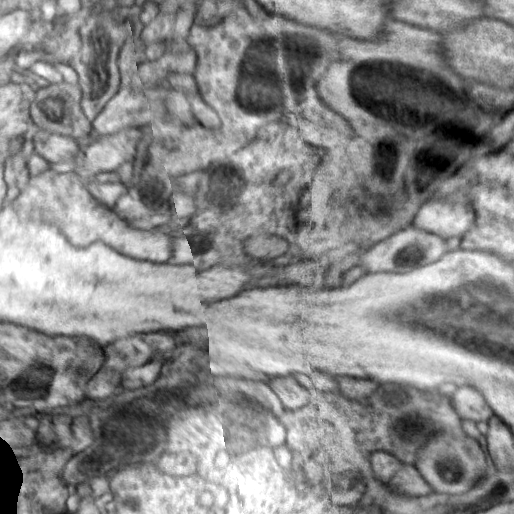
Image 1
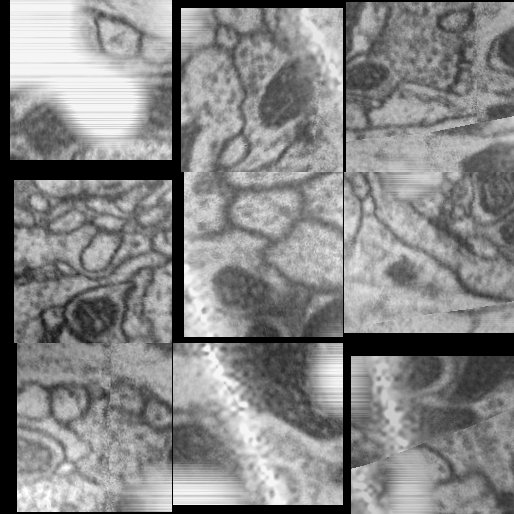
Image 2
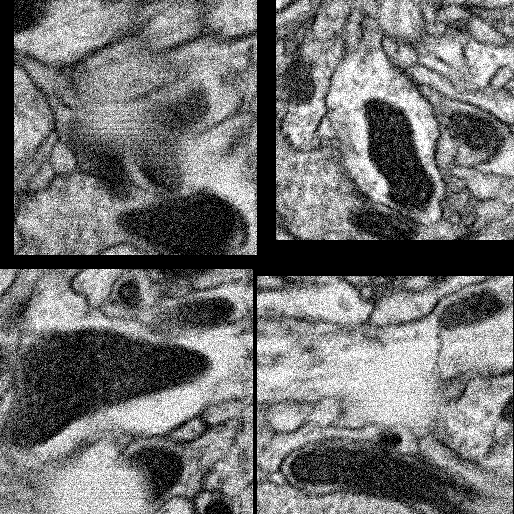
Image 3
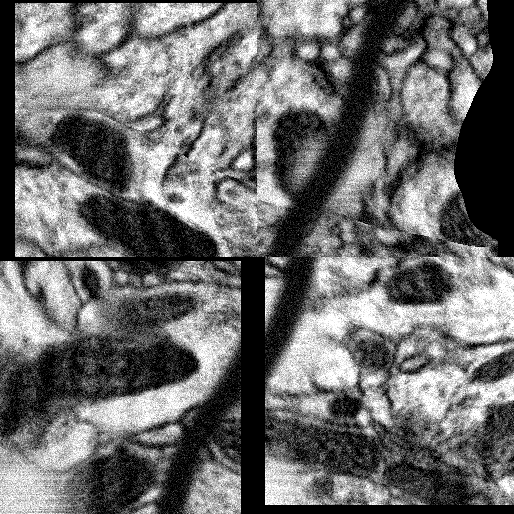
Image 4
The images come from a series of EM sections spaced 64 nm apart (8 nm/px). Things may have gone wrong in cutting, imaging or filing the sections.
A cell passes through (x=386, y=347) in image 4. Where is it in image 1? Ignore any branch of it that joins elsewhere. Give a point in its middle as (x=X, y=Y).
(x=102, y=384)

